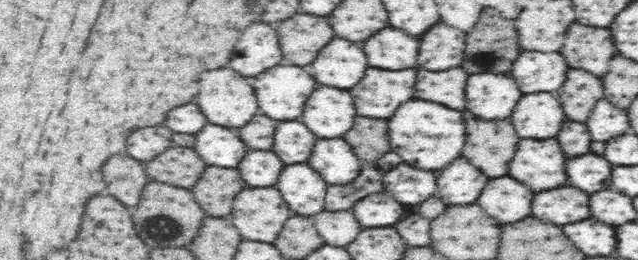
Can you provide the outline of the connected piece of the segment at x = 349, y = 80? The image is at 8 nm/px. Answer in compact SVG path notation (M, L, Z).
M334 39L318 59L310 65L318 83L338 89L350 89L362 81L368 69L368 59L362 51L362 43L350 43L346 39Z

